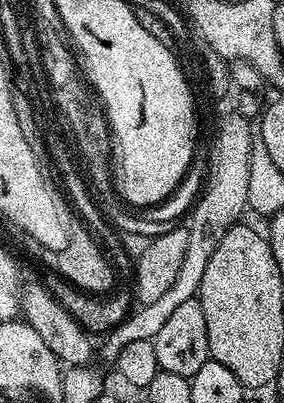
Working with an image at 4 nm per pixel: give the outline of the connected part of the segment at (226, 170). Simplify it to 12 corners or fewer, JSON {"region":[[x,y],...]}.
{"region":[[236,110],[219,124],[189,243],[161,298],[139,304],[103,356],[154,340],[201,278],[249,194],[253,124]]}

